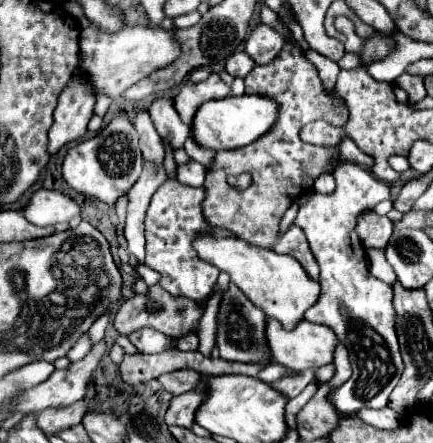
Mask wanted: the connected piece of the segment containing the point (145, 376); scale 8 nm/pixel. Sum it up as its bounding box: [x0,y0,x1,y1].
[120,351,268,385]

